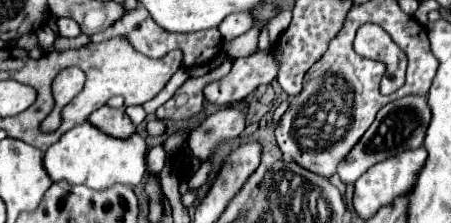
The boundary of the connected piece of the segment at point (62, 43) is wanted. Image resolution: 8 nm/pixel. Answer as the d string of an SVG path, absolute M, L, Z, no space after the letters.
M84 33L78 35L78 37L74 37L74 39L56 37L54 49L56 49L56 51L68 51L68 49L78 49L78 47L82 47L82 45L86 45L86 43L88 43L88 37L86 37Z

